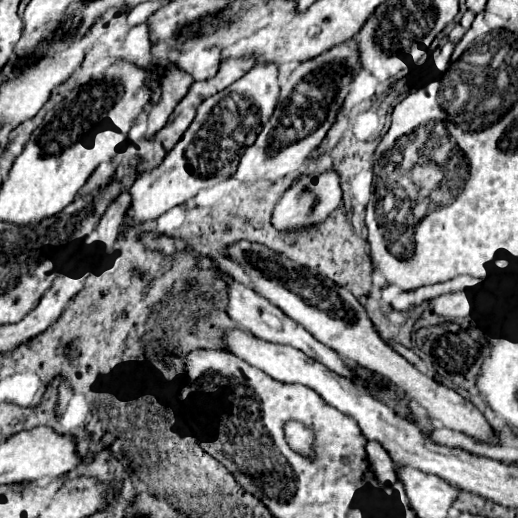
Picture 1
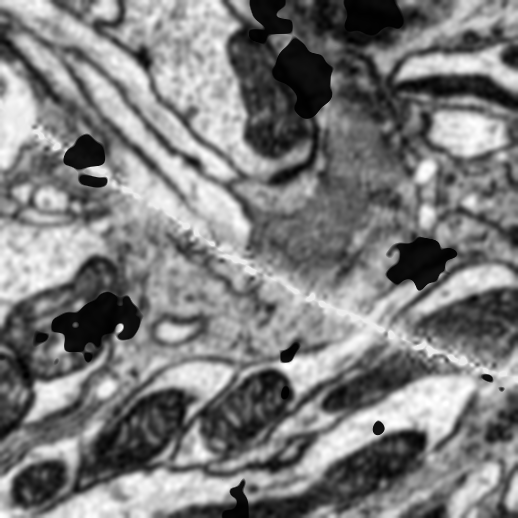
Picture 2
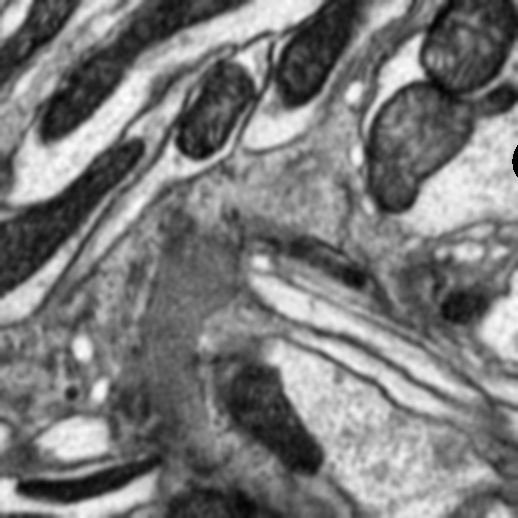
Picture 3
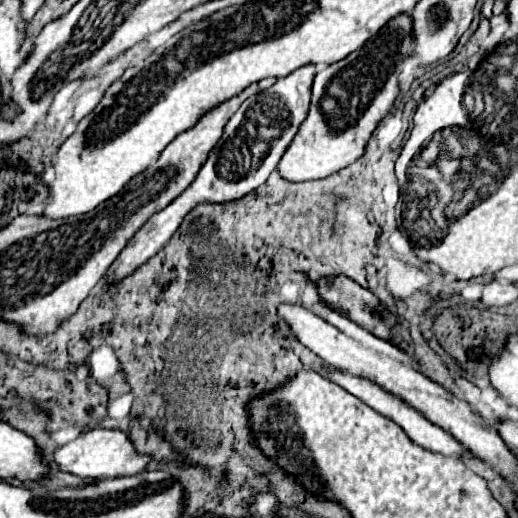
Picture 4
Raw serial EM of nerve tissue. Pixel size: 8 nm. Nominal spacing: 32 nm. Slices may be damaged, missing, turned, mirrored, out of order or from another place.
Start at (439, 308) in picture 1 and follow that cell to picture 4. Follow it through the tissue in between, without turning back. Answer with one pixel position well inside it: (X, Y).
(496, 295)

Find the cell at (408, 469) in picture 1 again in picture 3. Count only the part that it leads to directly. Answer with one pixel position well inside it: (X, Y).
(451, 451)

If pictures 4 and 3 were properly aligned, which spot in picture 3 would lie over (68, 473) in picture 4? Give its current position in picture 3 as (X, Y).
(54, 457)

